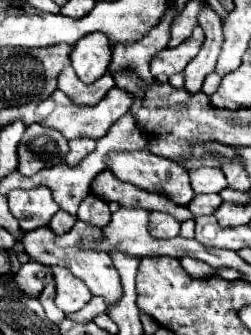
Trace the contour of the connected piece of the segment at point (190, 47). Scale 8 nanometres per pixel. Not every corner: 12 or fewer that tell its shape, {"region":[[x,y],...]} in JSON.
{"region":[[194,27],[190,39],[164,49],[150,63],[152,75],[182,73],[198,55],[204,31]]}

